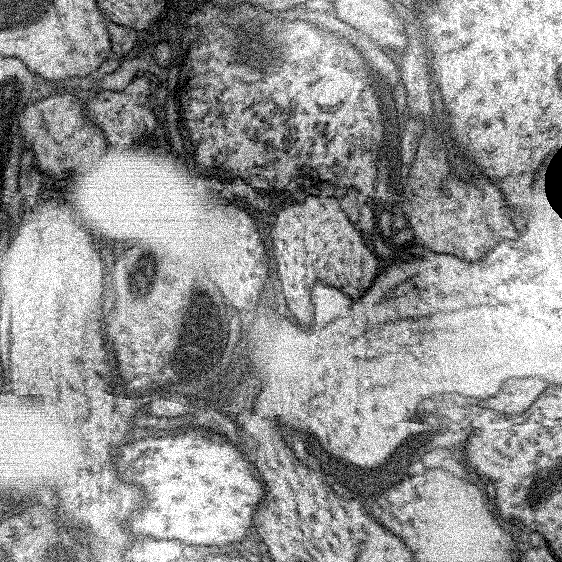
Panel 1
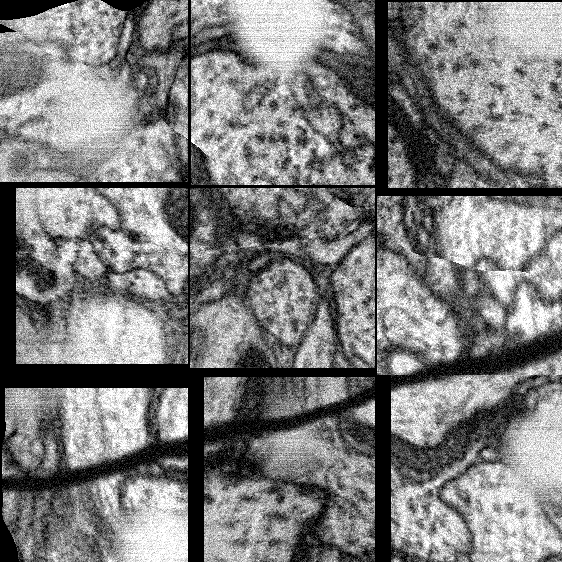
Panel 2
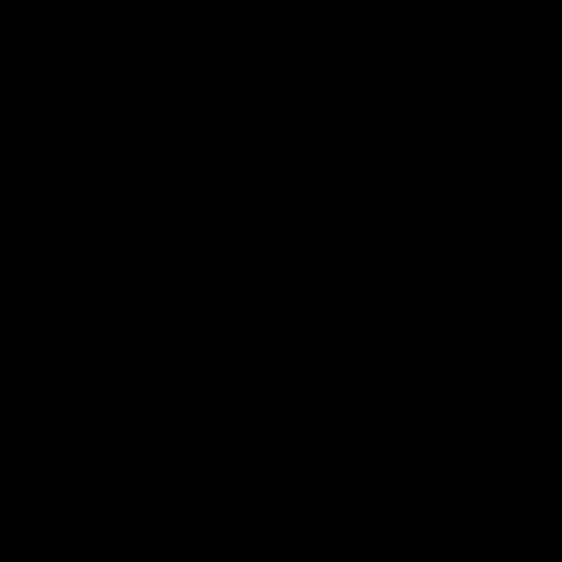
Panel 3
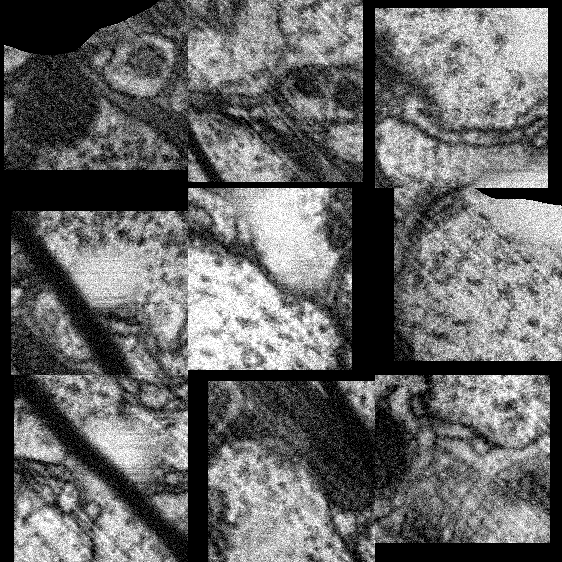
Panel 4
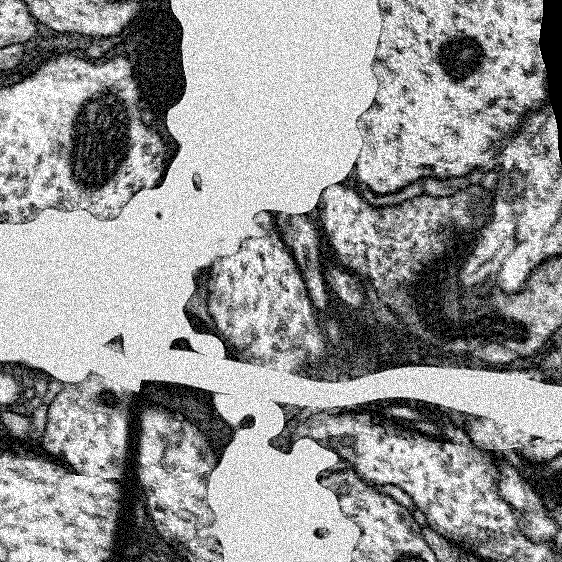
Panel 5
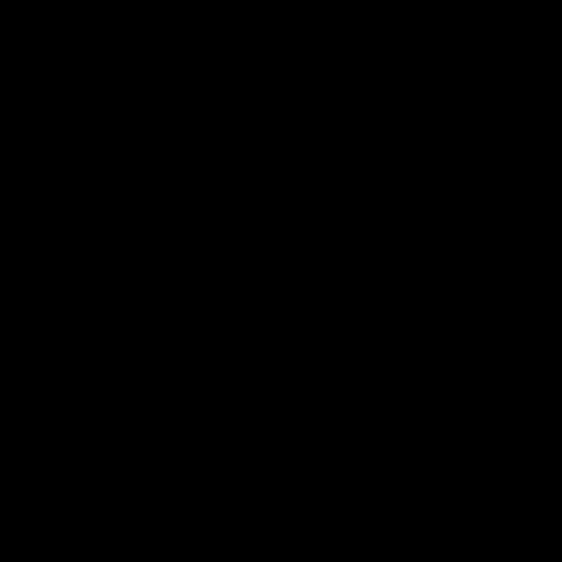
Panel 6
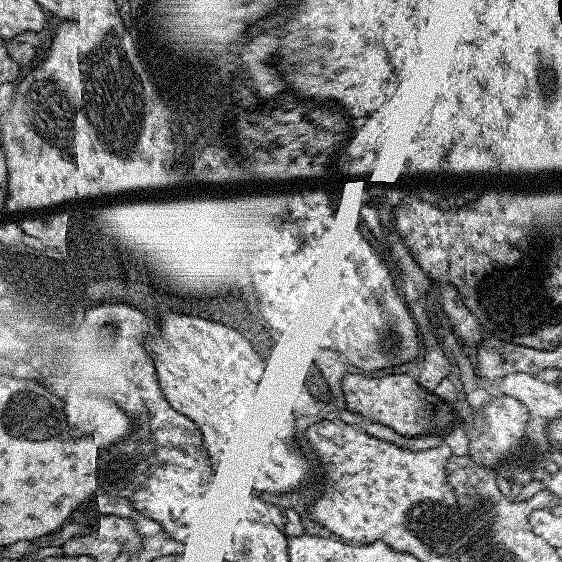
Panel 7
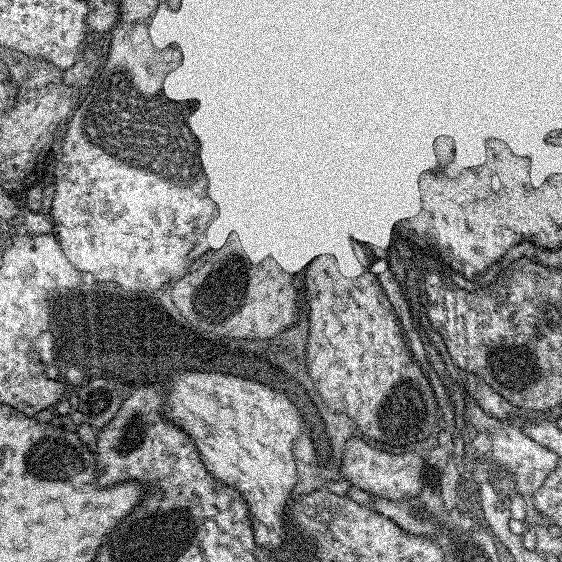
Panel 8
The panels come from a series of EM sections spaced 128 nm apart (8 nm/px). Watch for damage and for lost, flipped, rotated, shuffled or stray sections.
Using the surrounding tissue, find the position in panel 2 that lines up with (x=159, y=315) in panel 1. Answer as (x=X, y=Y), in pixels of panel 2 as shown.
(x=217, y=363)

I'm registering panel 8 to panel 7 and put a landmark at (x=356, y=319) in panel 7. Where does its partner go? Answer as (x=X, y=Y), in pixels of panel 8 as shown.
(x=382, y=385)

